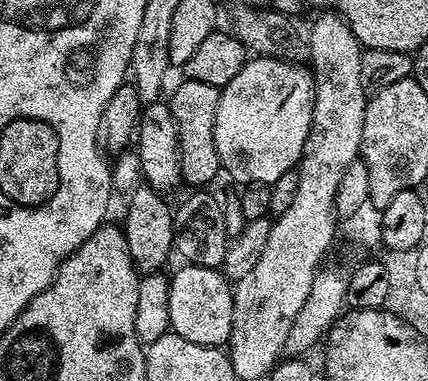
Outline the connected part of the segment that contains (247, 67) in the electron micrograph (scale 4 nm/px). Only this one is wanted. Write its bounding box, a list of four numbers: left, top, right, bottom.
[214,56,314,187]

